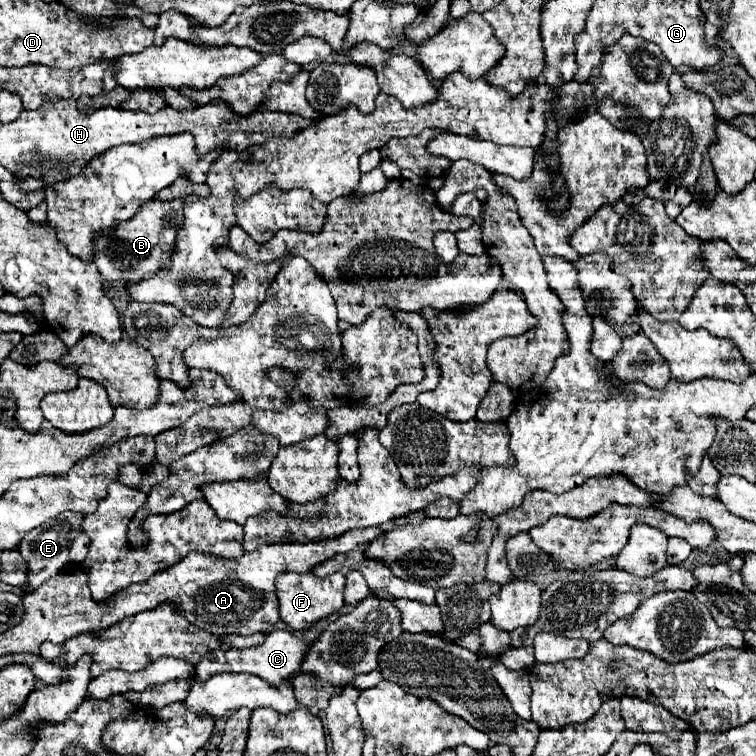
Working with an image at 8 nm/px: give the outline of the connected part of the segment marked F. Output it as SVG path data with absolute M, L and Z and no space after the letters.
M297 572L279 574L275 588L277 588L277 598L279 598L281 620L293 630L309 628L313 622L337 612L343 606L343 586L345 586L345 576L339 572L325 576L325 578L319 578L313 572L309 572L309 574L297 574Z

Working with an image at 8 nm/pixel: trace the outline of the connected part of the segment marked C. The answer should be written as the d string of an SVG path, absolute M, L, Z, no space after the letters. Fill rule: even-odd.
M273 630L265 636L265 642L259 646L251 646L251 648L243 648L243 650L229 648L227 652L217 648L213 652L207 652L207 656L197 664L197 680L207 680L209 676L213 676L217 672L247 672L247 674L255 674L275 686L285 680L293 680L297 676L299 664L303 662L307 650L309 650L307 640L297 638L293 632L287 632L287 630Z

